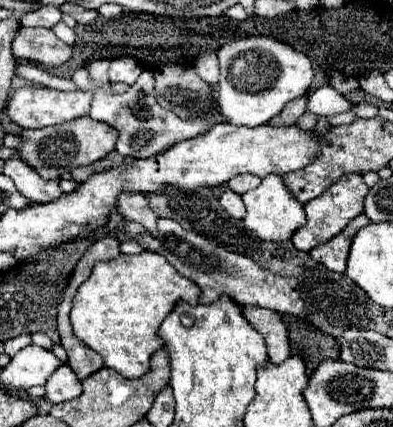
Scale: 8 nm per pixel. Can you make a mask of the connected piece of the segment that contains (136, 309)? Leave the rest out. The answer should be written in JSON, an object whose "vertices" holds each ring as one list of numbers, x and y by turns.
{"vertices":[[144,251,138,255,120,255,114,261,100,261,94,265,94,271,86,283,78,289,72,305,72,327,74,335,84,341,88,347,98,351,104,357,106,367,118,371,120,375,128,379,142,377,146,371,150,371,150,357,156,349,164,345,164,341,158,335,158,329,162,321,170,315,172,307,176,303,184,301,188,305,198,305,198,285,184,275,180,275,162,255]]}

